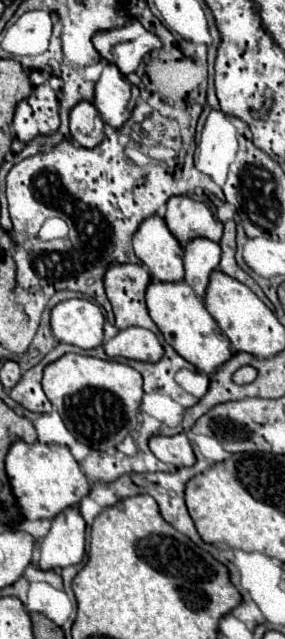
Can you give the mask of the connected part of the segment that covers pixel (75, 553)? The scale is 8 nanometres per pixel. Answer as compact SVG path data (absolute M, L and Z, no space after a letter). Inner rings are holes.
M68 507L52 519L52 529L42 541L42 555L38 567L42 571L64 569L78 565L86 551L86 523L78 513L78 507Z

